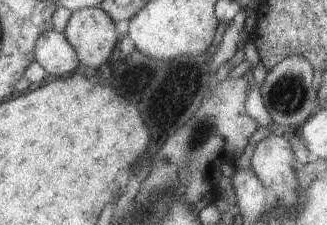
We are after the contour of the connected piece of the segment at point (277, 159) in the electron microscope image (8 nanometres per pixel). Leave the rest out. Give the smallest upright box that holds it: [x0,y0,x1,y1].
[250,133,297,206]

